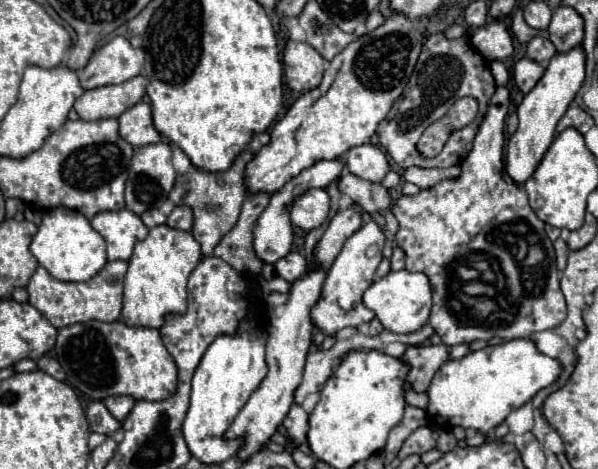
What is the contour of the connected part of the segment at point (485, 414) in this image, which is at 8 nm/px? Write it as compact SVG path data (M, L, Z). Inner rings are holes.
M527 338L487 346L483 350L469 352L461 360L449 360L437 370L427 390L427 414L443 428L461 426L487 434L499 426L509 412L517 410L541 388L555 382L559 372L561 364L555 358L545 358L545 354L537 352L533 342Z

